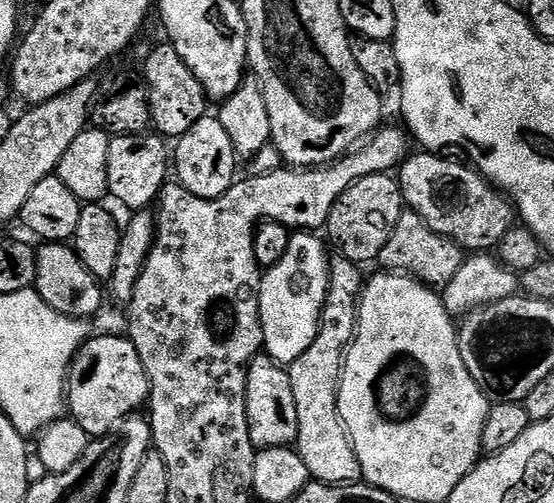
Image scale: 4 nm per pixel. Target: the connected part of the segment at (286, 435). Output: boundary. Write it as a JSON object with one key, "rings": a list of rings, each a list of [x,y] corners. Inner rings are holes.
{"rings":[[[265,354],[254,357],[246,375],[246,417],[255,449],[289,448],[297,445],[296,398],[292,398],[289,371],[283,365],[275,364]]]}

